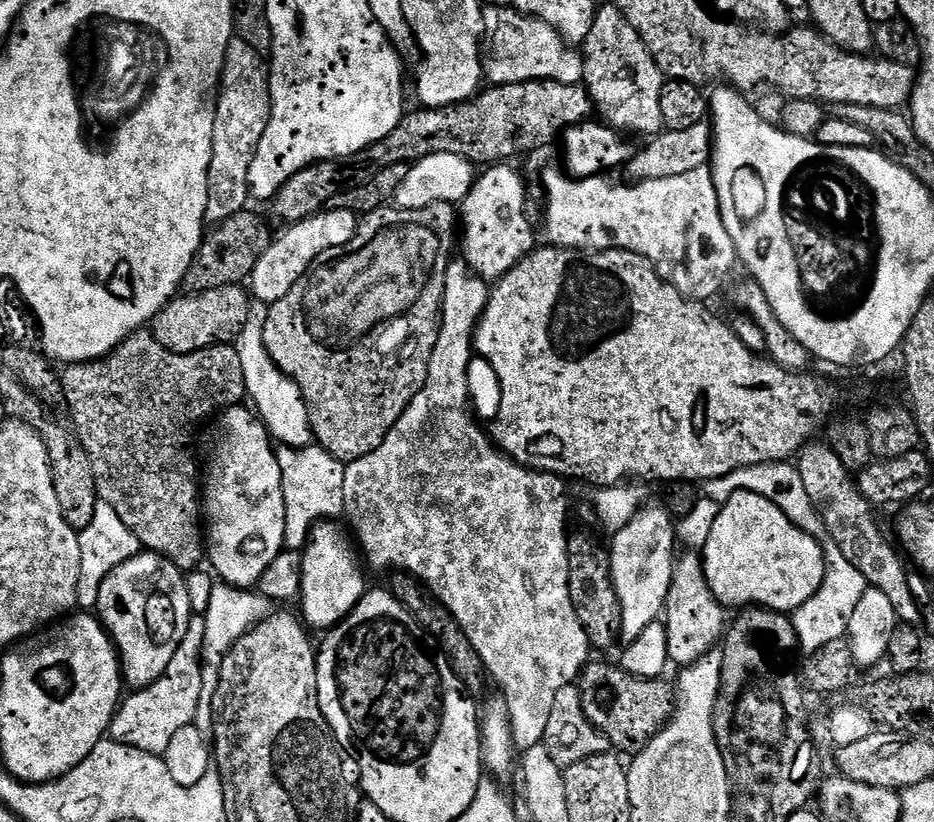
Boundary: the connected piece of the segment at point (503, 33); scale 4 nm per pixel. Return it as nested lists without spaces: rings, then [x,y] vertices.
[[[485,7],[484,8],[484,39],[482,41],[482,63],[484,75],[489,85],[517,84],[531,80],[553,80],[578,84],[584,77],[584,58],[575,47],[569,46],[549,24],[526,16],[516,11],[515,7]]]

